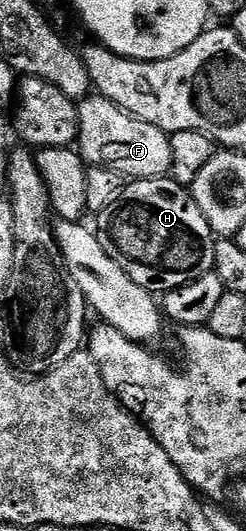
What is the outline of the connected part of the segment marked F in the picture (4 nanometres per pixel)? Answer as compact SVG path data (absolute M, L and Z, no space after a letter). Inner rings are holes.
M99 94L89 95L87 100L79 101L80 133L78 151L89 165L98 168L109 168L120 172L123 176L138 180L154 180L164 178L172 171L171 142L169 133L163 132L150 122L142 122L137 116L123 112L114 102L110 102Z

